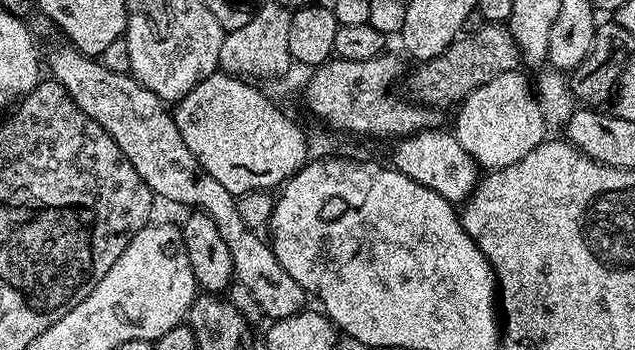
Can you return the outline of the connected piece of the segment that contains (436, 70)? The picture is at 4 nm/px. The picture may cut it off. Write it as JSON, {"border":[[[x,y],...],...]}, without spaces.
{"border":[[[486,23],[479,31],[465,33],[452,41],[439,55],[430,61],[422,61],[404,78],[409,88],[407,94],[410,102],[426,106],[430,109],[445,111],[448,105],[460,106],[471,91],[483,87],[483,83],[491,83],[495,75],[512,73],[522,64],[521,52],[511,35],[508,24]]]}

